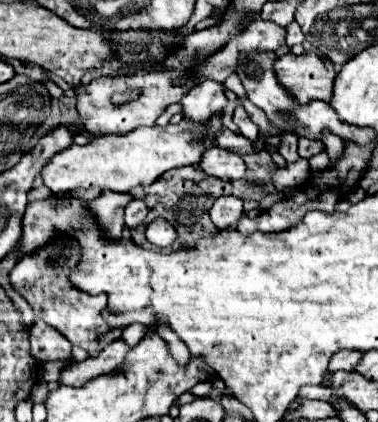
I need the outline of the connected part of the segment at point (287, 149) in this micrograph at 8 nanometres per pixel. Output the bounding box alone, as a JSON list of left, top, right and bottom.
[279,134,299,162]

